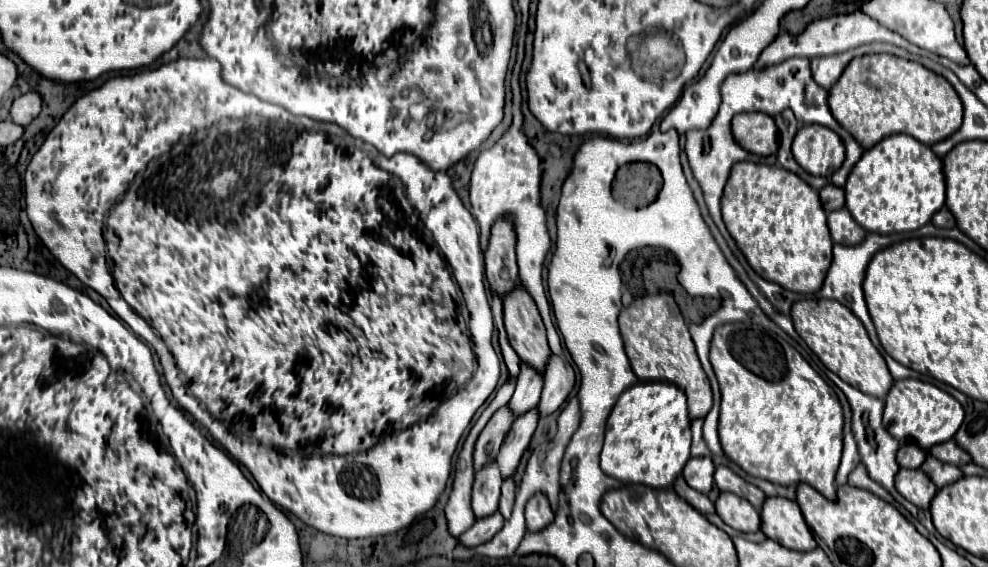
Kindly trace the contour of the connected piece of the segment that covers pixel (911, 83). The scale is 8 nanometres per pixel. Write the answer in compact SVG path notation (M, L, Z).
M867 54L853 58L841 78L829 90L833 118L867 150L891 134L909 134L933 146L961 126L963 104L953 86L917 62L891 54Z

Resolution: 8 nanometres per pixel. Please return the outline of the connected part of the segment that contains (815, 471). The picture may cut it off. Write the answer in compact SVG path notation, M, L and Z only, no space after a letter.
M735 322L735 324L721 324L721 326L717 326L717 330L713 334L713 340L711 340L711 364L713 364L713 370L717 374L721 391L719 440L721 446L723 446L723 452L737 466L741 466L747 474L751 474L755 478L763 478L763 480L769 480L769 482L781 484L781 486L805 482L805 484L813 486L827 500L835 500L837 498L835 496L835 474L837 474L839 460L841 460L841 450L843 450L843 410L841 410L841 402L839 402L835 390L807 364L807 360L791 344L787 344L783 338L765 334L763 330L759 330L759 326L753 326L753 324L739 324L739 322Z

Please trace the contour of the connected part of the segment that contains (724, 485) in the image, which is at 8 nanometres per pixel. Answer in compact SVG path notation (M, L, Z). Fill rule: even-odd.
M717 466L717 468L715 468L715 474L713 474L713 480L715 480L715 484L717 484L717 488L719 488L721 492L733 492L733 494L745 498L745 500L749 500L757 510L759 510L761 504L765 502L765 494L763 494L757 486L745 482L745 480L739 478L733 470L729 470L727 466Z

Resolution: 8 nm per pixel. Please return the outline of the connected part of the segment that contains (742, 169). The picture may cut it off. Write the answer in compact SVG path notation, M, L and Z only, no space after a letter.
M737 162L731 168L723 198L721 198L723 222L737 242L739 250L747 258L749 266L765 280L779 284L785 290L799 294L815 294L825 278L831 264L831 236L827 228L827 218L817 200L817 192L805 184L797 174L785 172L781 166L767 166L755 162Z

